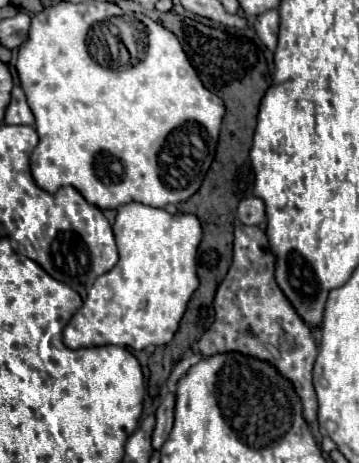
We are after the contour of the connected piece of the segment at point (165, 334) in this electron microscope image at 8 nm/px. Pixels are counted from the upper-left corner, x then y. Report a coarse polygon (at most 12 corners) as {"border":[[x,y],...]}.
{"border":[[119,207],[119,263],[69,349],[173,339],[199,285],[195,215]]}

